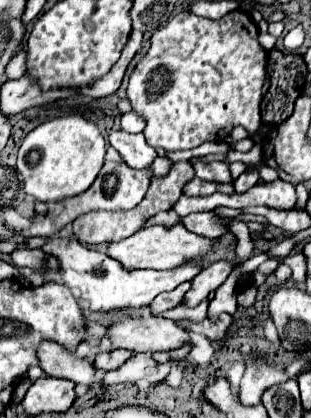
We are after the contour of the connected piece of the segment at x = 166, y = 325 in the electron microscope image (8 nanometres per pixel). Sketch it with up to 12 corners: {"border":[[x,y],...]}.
{"border":[[162,316],[120,320],[112,348],[170,352],[190,332]]}

